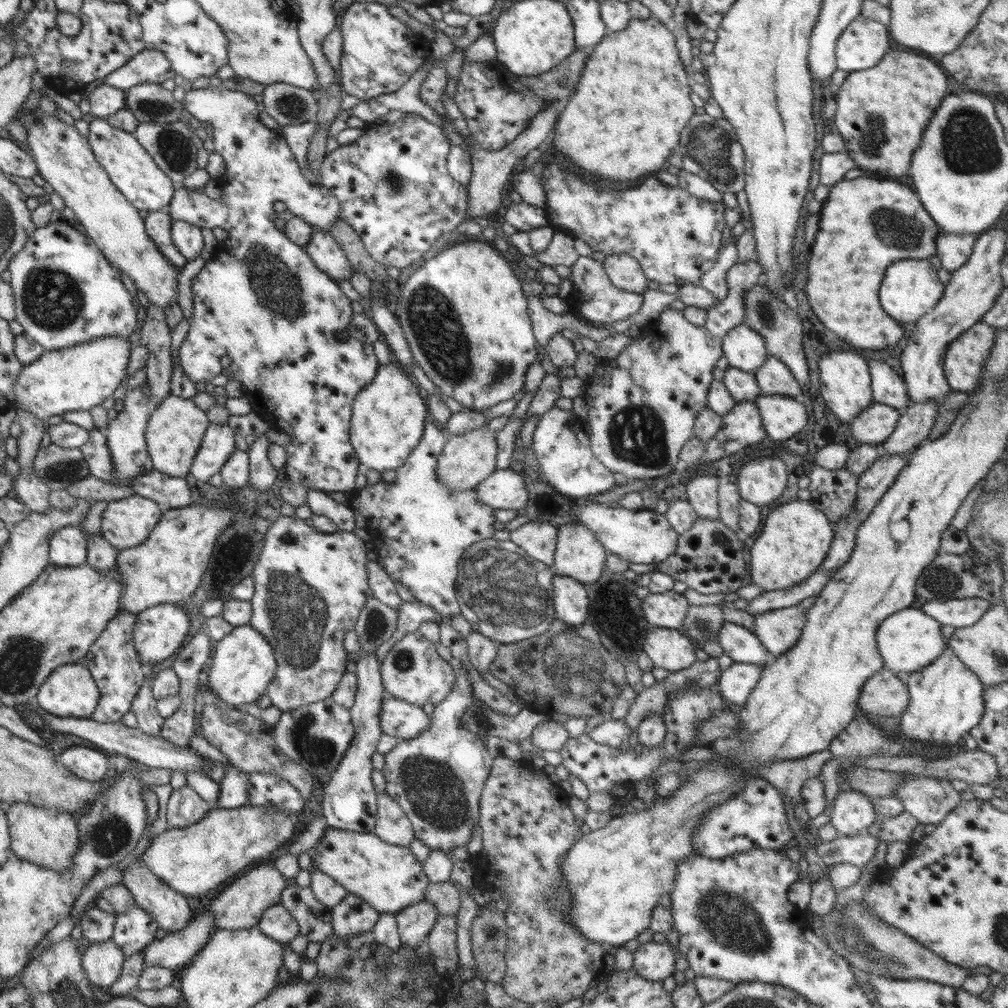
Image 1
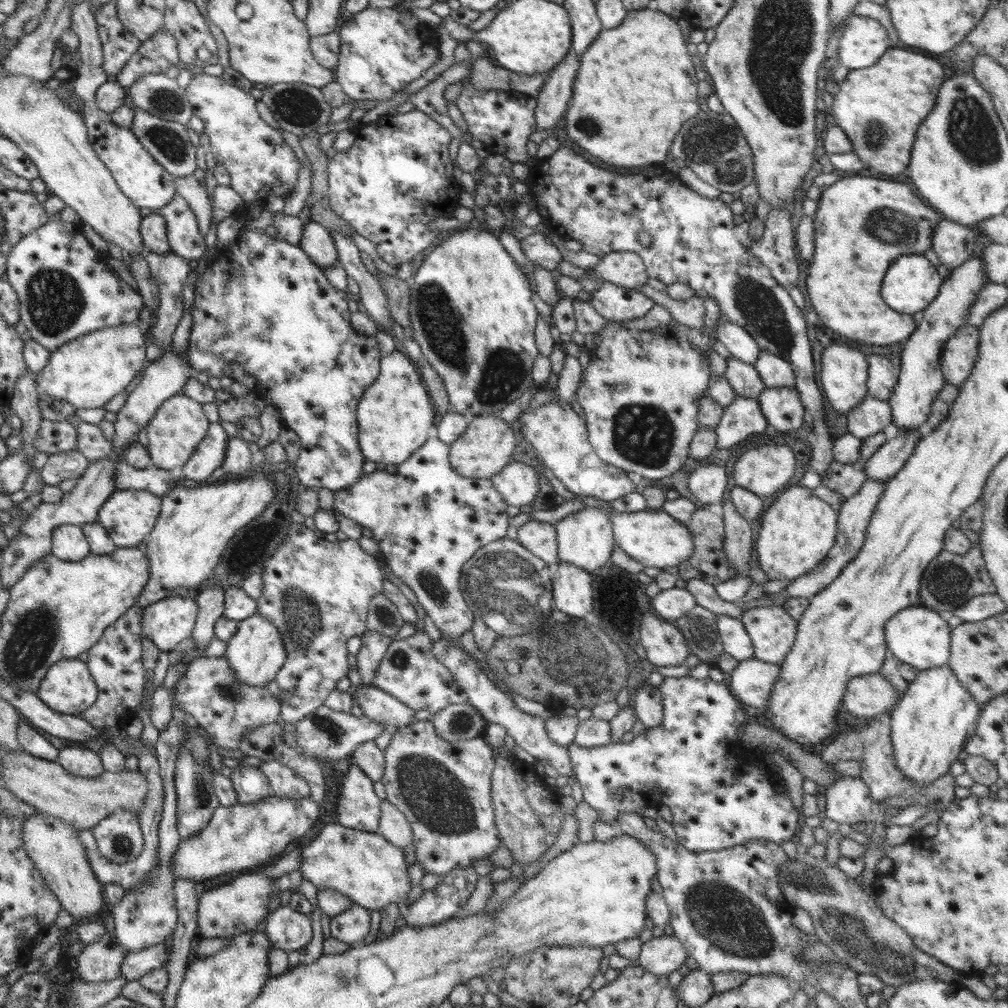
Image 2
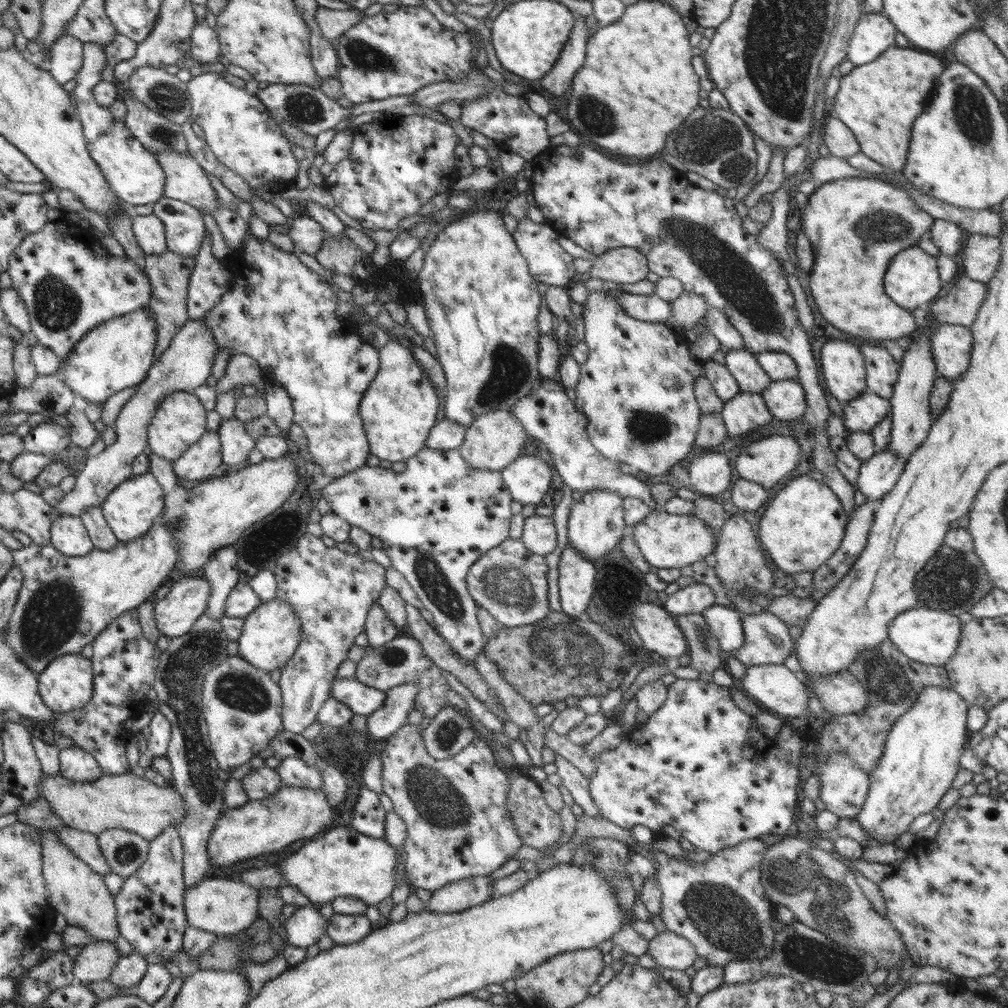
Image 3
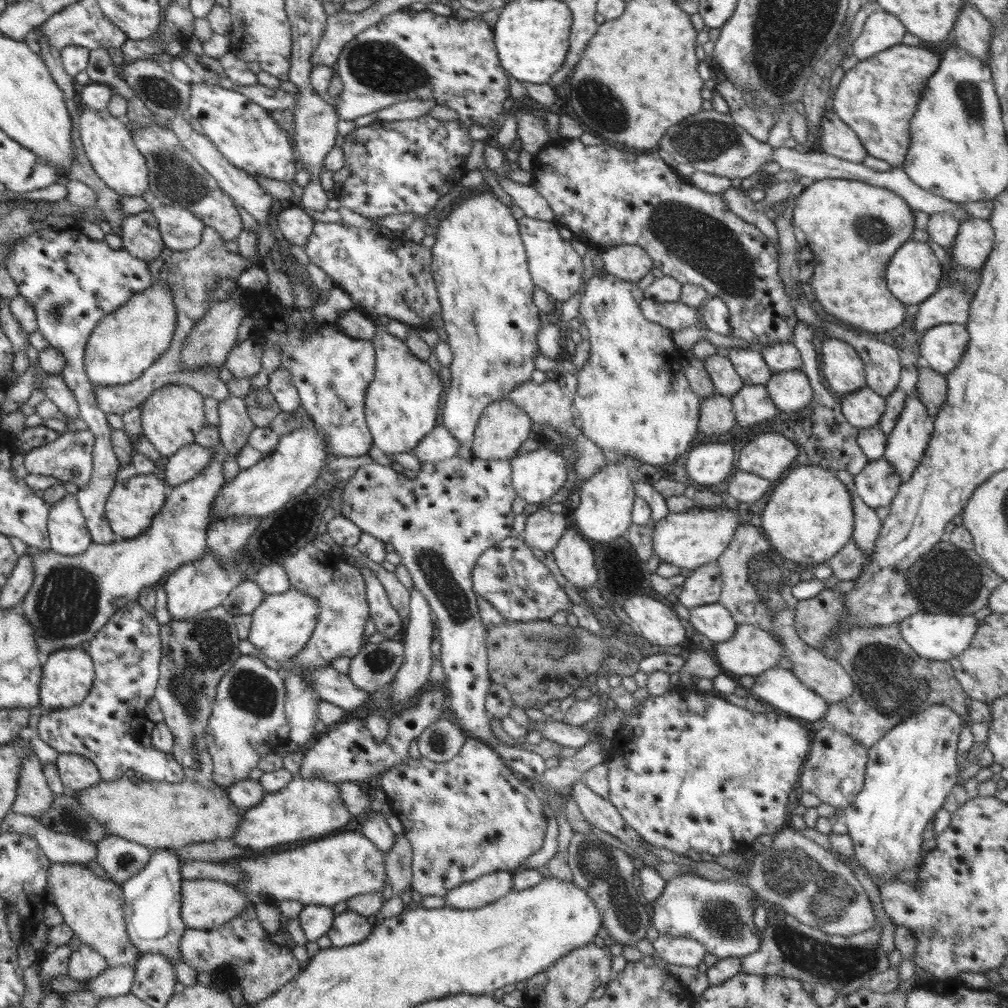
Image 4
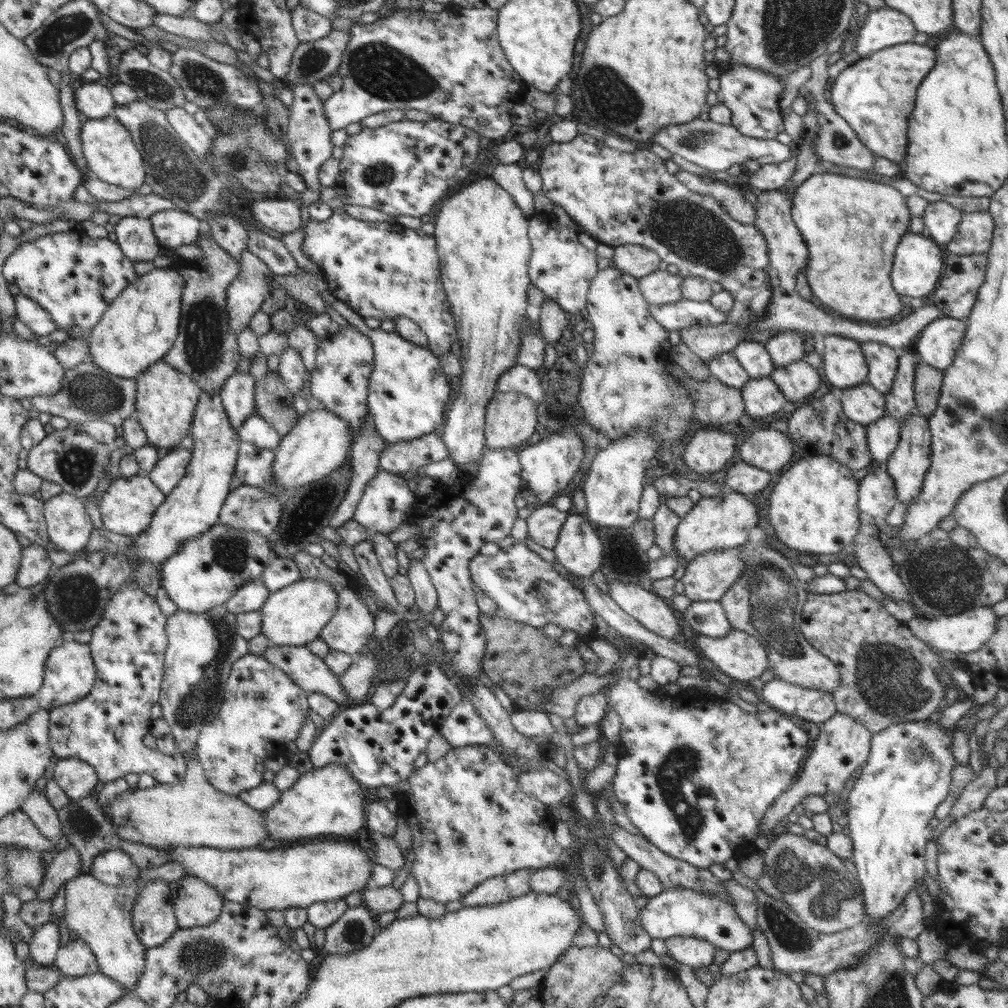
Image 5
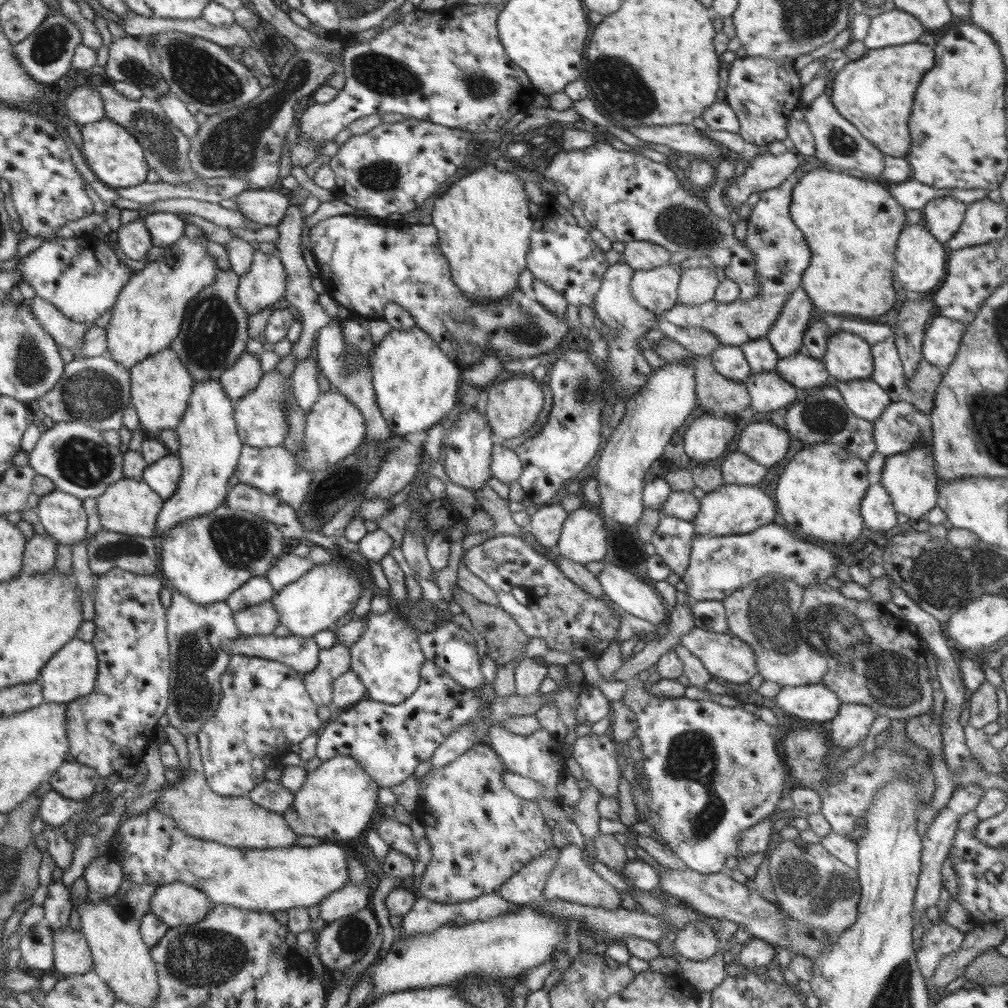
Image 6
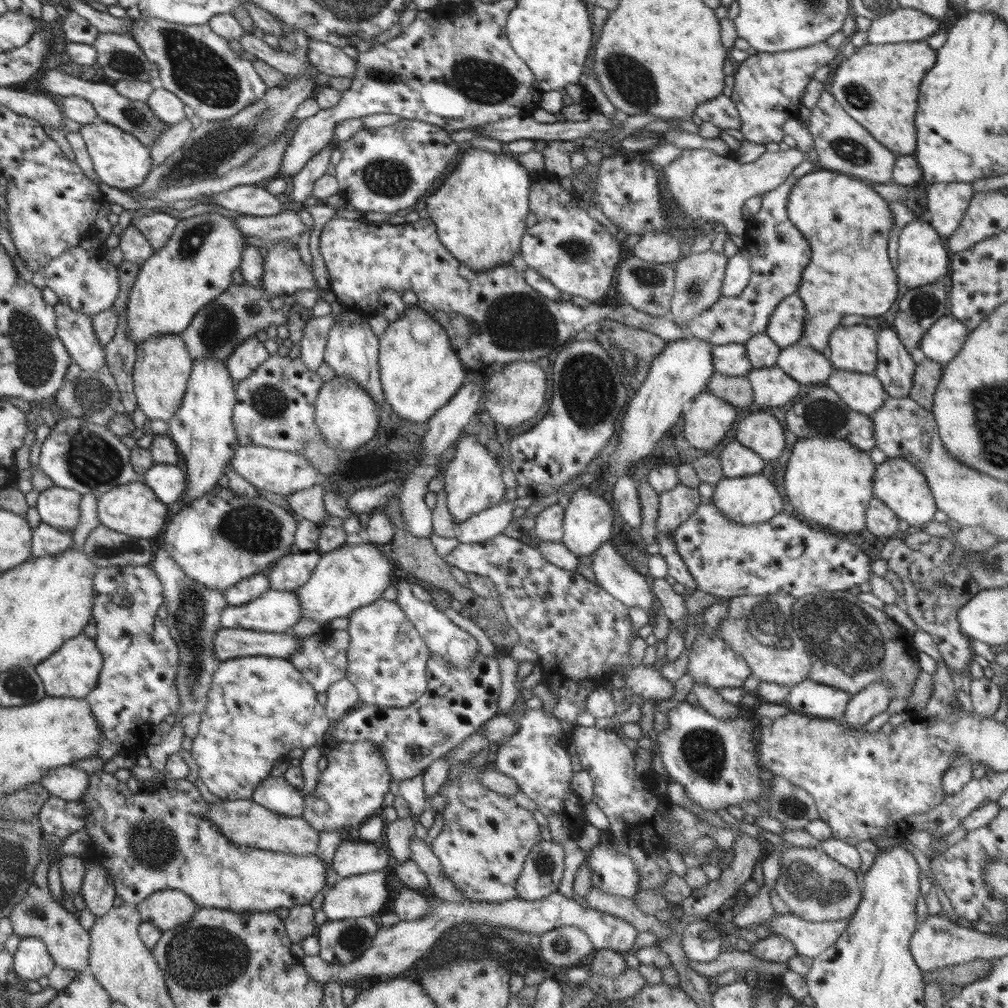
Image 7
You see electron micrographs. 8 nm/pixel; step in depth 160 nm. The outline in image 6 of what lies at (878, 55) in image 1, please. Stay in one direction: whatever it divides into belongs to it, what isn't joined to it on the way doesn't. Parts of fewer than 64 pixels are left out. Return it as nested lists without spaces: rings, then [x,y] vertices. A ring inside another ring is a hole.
[[[894,8],[871,17],[870,27],[863,43],[867,50],[879,49],[917,42],[924,34],[929,34],[929,31],[915,16]]]

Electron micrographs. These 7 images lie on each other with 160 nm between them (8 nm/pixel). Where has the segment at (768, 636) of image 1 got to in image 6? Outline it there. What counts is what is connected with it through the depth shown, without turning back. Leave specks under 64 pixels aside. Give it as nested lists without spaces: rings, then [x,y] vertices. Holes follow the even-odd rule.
[[[694,627],[688,634],[681,636],[680,645],[702,661],[713,679],[723,681],[727,685],[732,682],[748,683],[750,678],[757,673],[758,666],[753,650],[733,634],[720,634]]]

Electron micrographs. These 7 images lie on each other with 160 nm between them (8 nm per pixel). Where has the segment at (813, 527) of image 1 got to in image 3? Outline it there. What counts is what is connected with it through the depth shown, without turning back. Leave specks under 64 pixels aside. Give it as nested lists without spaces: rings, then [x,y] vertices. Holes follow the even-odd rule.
[[[800,471],[797,472],[797,477],[795,477],[793,480],[790,480],[776,496],[774,496],[774,500],[768,504],[768,508],[766,508],[766,512],[764,512],[764,516],[762,516],[762,520],[760,520],[760,530],[756,528],[756,532],[760,534],[760,542],[762,546],[765,547],[766,552],[770,554],[770,558],[772,558],[774,564],[776,564],[777,568],[780,568],[780,570],[783,570],[787,577],[792,577],[795,574],[803,573],[803,572],[814,572],[819,566],[822,566],[832,555],[833,552],[840,546],[840,543],[842,542],[845,529],[846,529],[846,522],[848,522],[848,517],[844,514],[842,504],[840,503],[840,499],[832,492],[832,490],[829,490],[828,486],[824,484],[822,481],[816,481],[814,478],[810,478],[809,475],[807,475],[807,471],[802,474],[802,476],[798,476],[800,474]]]

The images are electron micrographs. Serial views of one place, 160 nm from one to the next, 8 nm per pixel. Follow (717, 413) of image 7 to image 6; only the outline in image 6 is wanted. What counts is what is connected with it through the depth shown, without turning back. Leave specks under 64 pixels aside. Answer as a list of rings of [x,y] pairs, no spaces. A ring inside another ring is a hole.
[[[705,412],[694,419],[684,435],[684,454],[698,465],[724,456],[736,434],[732,418]]]

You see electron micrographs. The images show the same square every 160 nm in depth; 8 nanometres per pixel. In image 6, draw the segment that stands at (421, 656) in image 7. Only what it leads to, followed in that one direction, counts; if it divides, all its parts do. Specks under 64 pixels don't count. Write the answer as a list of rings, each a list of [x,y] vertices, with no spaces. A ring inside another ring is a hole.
[[[390,608],[385,613],[369,611],[363,633],[349,646],[349,651],[351,670],[365,686],[366,697],[395,705],[404,702],[418,688],[425,658],[415,630],[402,619],[397,608]]]

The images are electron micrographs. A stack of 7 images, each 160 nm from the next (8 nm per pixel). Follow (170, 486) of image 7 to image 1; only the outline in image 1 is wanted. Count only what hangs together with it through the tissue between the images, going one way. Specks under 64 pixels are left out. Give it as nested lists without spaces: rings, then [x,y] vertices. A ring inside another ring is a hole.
[[[209,423],[190,473],[198,481],[208,483],[236,450],[236,434],[228,424]]]

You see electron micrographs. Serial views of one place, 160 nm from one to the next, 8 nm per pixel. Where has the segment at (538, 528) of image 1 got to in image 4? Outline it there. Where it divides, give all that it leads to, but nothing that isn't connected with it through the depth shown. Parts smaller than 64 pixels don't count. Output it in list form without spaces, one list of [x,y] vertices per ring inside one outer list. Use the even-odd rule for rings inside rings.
[[[540,507],[537,512],[526,518],[526,529],[522,539],[530,548],[538,548],[550,552],[567,529],[566,518]]]

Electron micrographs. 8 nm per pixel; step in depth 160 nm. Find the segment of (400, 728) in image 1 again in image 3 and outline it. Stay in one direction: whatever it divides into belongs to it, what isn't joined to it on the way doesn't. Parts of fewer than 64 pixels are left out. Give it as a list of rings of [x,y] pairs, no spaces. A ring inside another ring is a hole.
[[[336,677],[331,684],[331,696],[353,710],[353,714],[368,716],[373,714],[386,700],[386,693],[362,684],[355,677]]]

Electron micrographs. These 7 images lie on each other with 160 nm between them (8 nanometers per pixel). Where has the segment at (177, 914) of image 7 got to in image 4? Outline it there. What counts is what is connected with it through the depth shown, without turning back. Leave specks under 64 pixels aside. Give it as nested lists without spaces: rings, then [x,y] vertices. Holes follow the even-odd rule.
[[[184,879],[181,884],[181,916],[187,928],[216,930],[226,922],[232,922],[249,905],[249,900],[235,885],[206,879]]]

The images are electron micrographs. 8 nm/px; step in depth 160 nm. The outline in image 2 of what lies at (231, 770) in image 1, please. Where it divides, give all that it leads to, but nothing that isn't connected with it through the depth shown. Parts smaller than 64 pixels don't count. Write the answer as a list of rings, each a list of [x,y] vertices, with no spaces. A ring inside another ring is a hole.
[[[234,763],[230,780],[234,785],[238,803],[262,801],[271,794],[268,781],[258,767]]]

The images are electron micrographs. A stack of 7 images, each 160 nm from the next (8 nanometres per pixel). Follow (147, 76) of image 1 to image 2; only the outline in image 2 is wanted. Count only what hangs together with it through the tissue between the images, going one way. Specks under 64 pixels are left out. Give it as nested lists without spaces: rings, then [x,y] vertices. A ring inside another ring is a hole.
[[[158,32],[141,42],[138,50],[116,75],[116,82],[129,87],[140,75],[165,74],[171,66],[179,69],[186,67],[178,57],[178,46],[172,34]]]

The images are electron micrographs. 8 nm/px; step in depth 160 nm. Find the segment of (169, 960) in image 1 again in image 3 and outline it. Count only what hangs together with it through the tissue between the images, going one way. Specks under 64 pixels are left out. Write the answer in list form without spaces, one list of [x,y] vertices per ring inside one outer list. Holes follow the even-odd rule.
[[[134,951],[129,956],[121,957],[118,960],[114,970],[110,973],[110,983],[122,989],[125,994],[140,983],[144,973],[148,970],[148,966],[150,964],[144,956]]]

